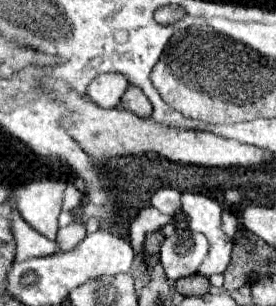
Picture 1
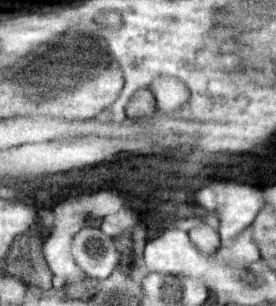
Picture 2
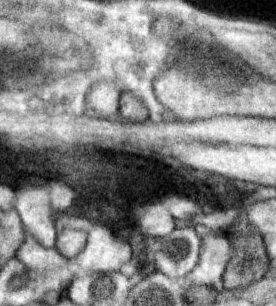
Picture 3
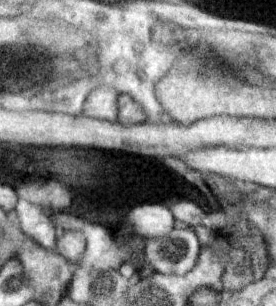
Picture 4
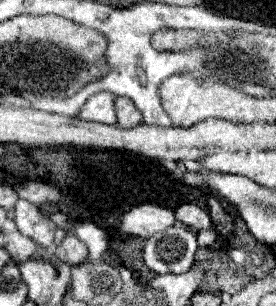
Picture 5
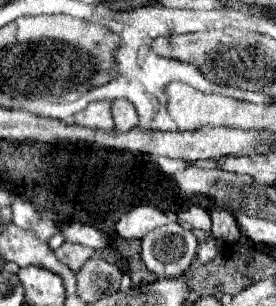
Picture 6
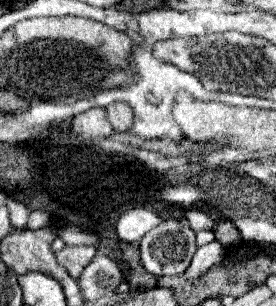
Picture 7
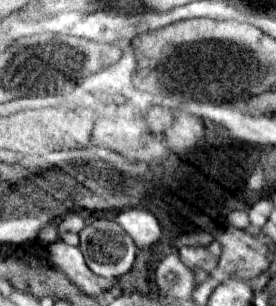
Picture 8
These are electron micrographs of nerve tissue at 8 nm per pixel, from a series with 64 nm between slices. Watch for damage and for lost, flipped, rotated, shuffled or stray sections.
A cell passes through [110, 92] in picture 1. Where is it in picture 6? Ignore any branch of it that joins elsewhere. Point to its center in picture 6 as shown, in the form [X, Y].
[98, 114]

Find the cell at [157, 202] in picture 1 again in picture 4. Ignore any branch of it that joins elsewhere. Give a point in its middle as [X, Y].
[185, 211]

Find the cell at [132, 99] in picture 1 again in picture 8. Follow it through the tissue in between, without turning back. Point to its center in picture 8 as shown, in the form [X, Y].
[159, 118]

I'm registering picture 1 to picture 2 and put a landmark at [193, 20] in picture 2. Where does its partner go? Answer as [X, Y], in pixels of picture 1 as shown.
[82, 20]

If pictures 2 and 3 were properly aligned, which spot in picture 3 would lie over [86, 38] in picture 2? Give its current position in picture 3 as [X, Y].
[189, 38]

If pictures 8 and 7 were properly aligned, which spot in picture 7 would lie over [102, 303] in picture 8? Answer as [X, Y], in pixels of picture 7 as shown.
[173, 303]

